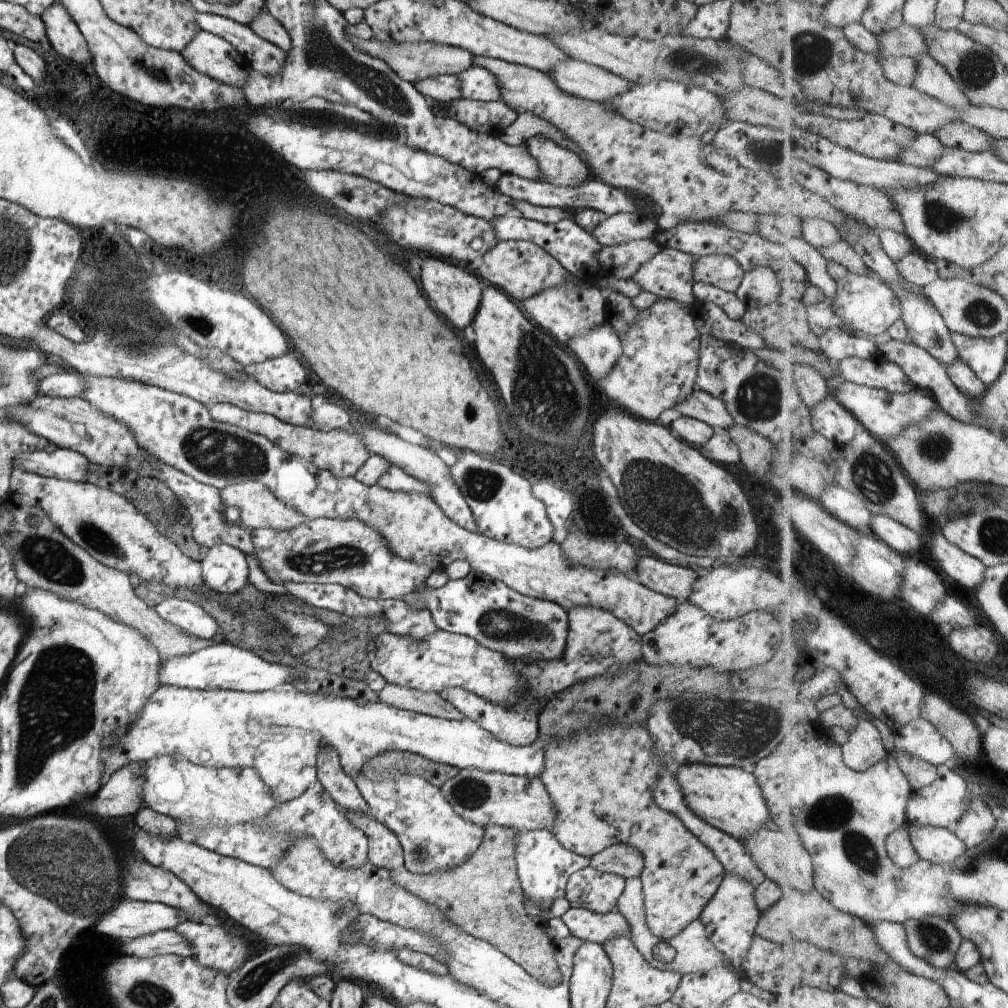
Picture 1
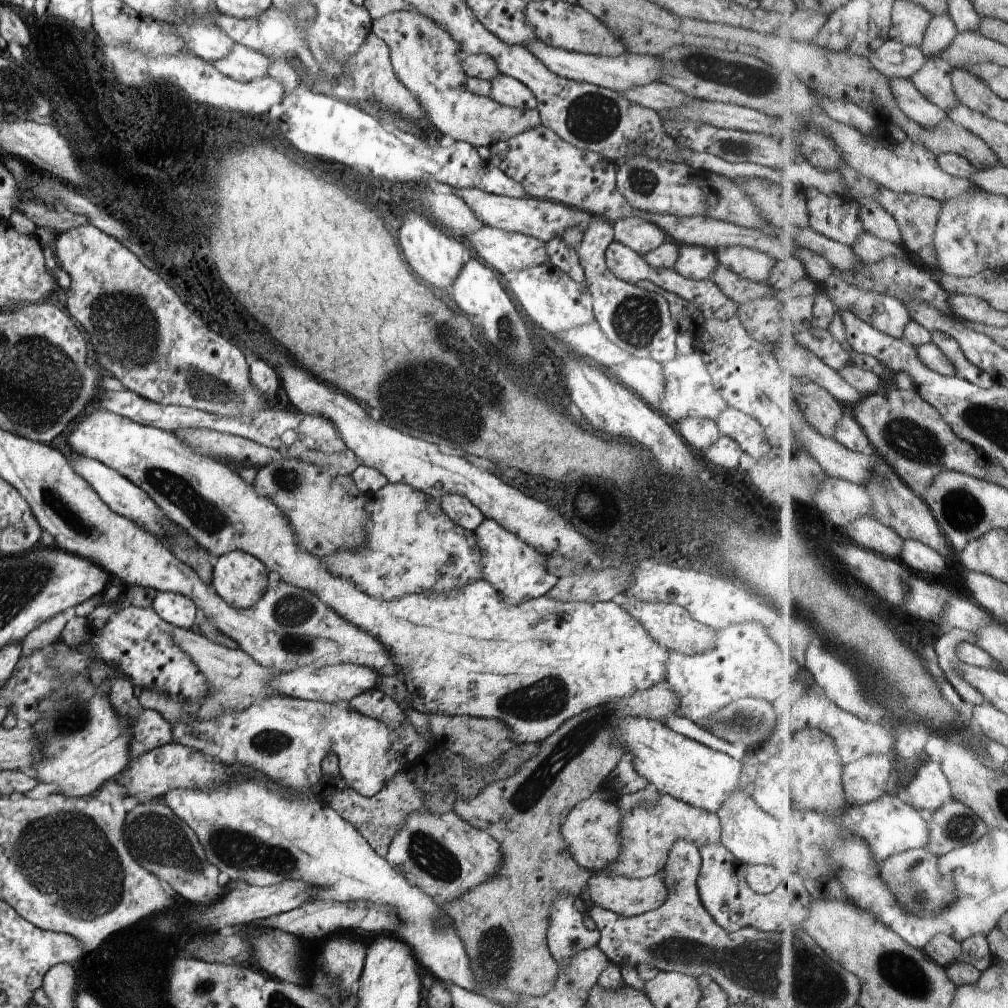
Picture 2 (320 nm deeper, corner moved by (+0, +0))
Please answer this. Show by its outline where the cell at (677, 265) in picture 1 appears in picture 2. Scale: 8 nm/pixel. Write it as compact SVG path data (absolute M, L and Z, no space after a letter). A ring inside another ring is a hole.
M680 244L676 269L682 276L694 280L710 279L718 266L715 252L698 245Z

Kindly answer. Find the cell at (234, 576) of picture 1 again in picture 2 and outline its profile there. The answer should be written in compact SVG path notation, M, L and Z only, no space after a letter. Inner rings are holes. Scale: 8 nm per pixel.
M244 551L214 560L212 572L216 594L235 609L253 607L260 600L270 573L261 560Z

